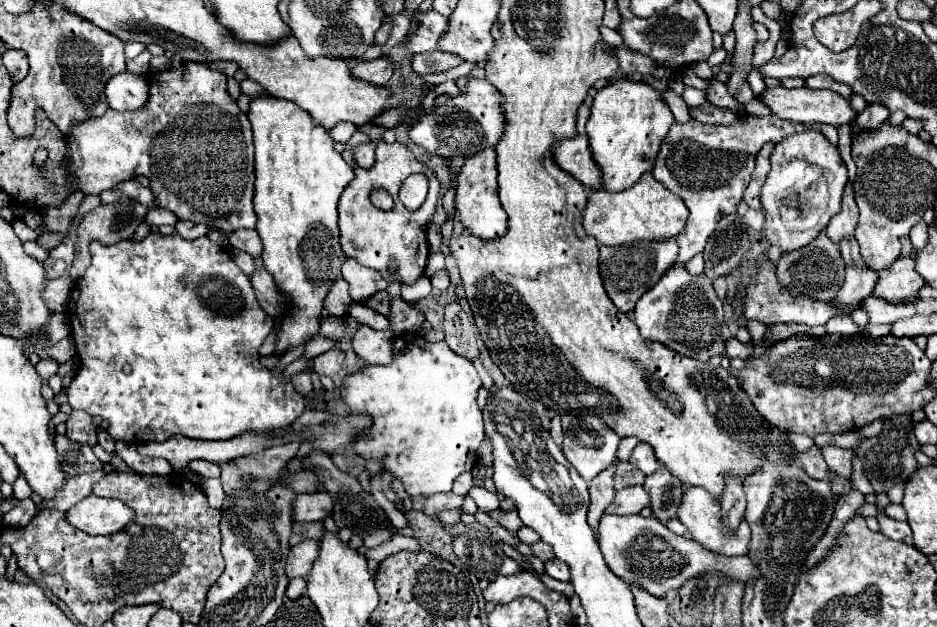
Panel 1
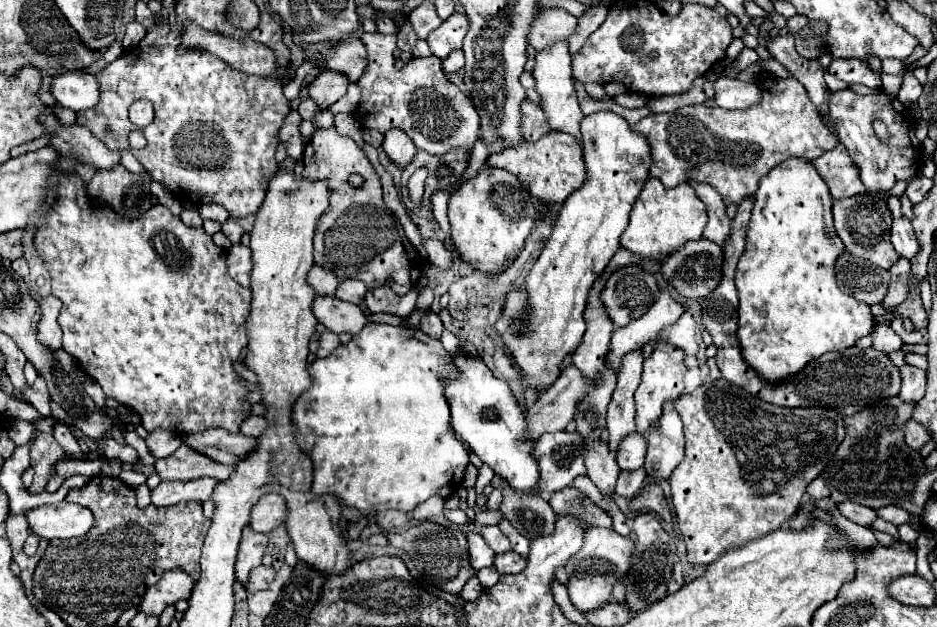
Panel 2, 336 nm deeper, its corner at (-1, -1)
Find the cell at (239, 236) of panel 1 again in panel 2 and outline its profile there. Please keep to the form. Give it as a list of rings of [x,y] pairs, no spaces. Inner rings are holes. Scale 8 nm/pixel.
[[[226,220],[226,222],[222,224],[222,232],[228,236],[228,240],[230,240],[232,244],[238,244],[240,238],[242,238],[242,234],[244,234],[242,226],[238,226],[234,220]]]

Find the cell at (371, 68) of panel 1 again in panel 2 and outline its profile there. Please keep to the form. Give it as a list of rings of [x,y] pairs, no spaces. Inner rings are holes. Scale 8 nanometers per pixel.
[[[326,70],[326,72],[320,72],[312,84],[310,84],[310,96],[316,100],[316,104],[326,110],[330,108],[336,100],[340,100],[344,94],[346,94],[346,88],[348,88],[350,80],[334,70]]]

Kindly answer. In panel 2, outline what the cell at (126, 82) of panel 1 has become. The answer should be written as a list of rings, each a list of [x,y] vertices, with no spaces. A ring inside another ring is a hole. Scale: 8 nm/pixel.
[[[66,72],[54,78],[50,90],[60,106],[72,108],[74,112],[94,108],[100,98],[98,80],[88,72]]]

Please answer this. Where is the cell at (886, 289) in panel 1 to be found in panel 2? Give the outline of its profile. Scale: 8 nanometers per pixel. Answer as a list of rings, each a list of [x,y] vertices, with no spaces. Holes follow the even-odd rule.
[[[904,216],[894,220],[890,240],[892,240],[892,246],[898,252],[898,256],[906,258],[906,260],[912,260],[918,254],[918,250],[920,250],[918,238],[914,234],[914,228],[912,228],[910,220],[904,218]]]

